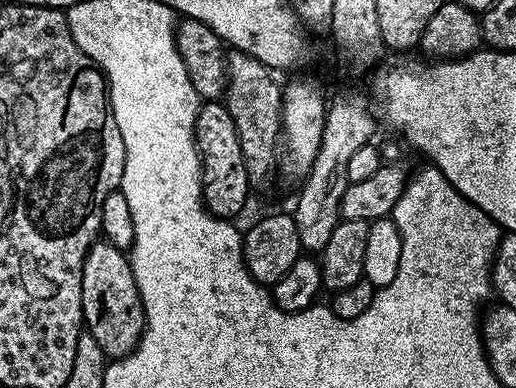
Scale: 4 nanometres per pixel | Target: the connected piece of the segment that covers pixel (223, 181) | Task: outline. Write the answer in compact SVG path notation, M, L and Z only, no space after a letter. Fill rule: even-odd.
M207 102L202 105L195 123L195 145L203 161L203 203L214 216L235 218L247 204L247 191L252 191L251 179L245 170L245 158L241 154L241 142L233 126L233 118L226 103Z

